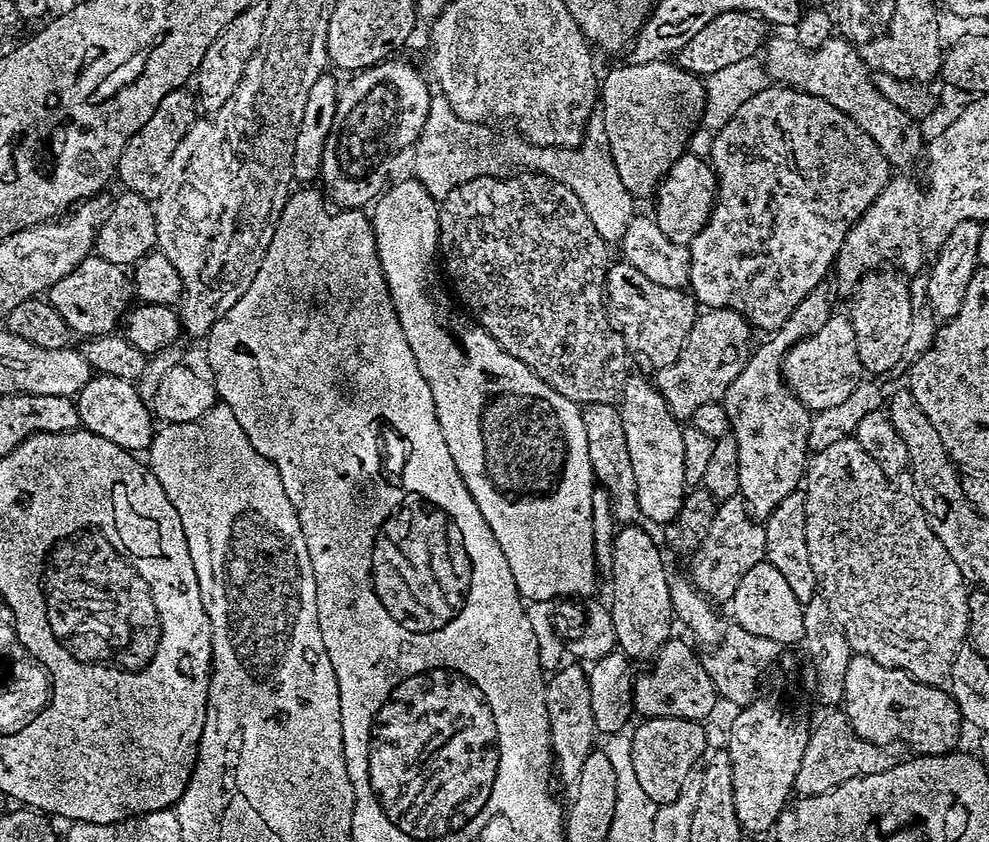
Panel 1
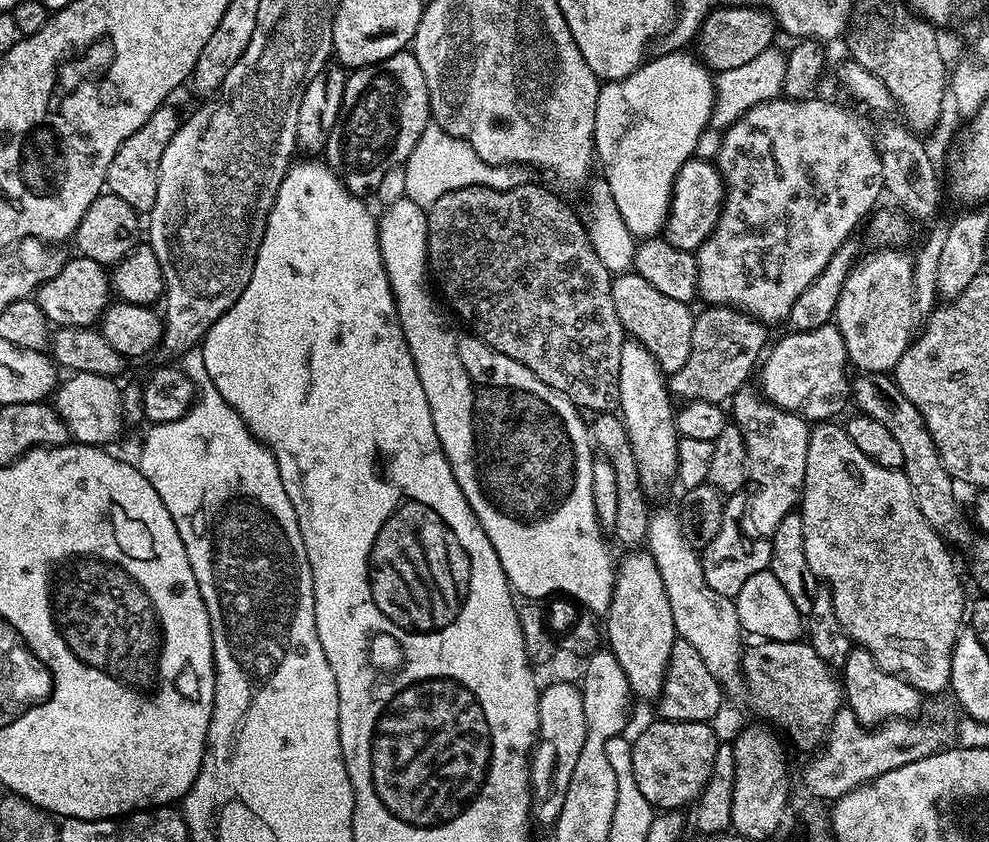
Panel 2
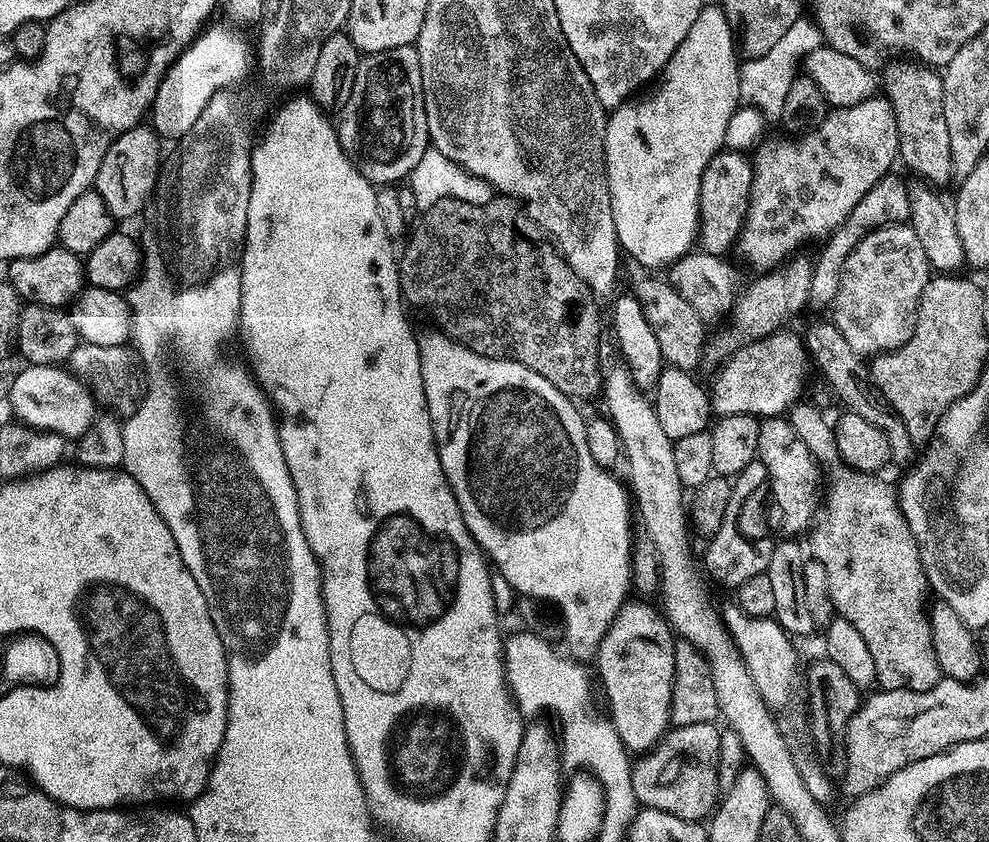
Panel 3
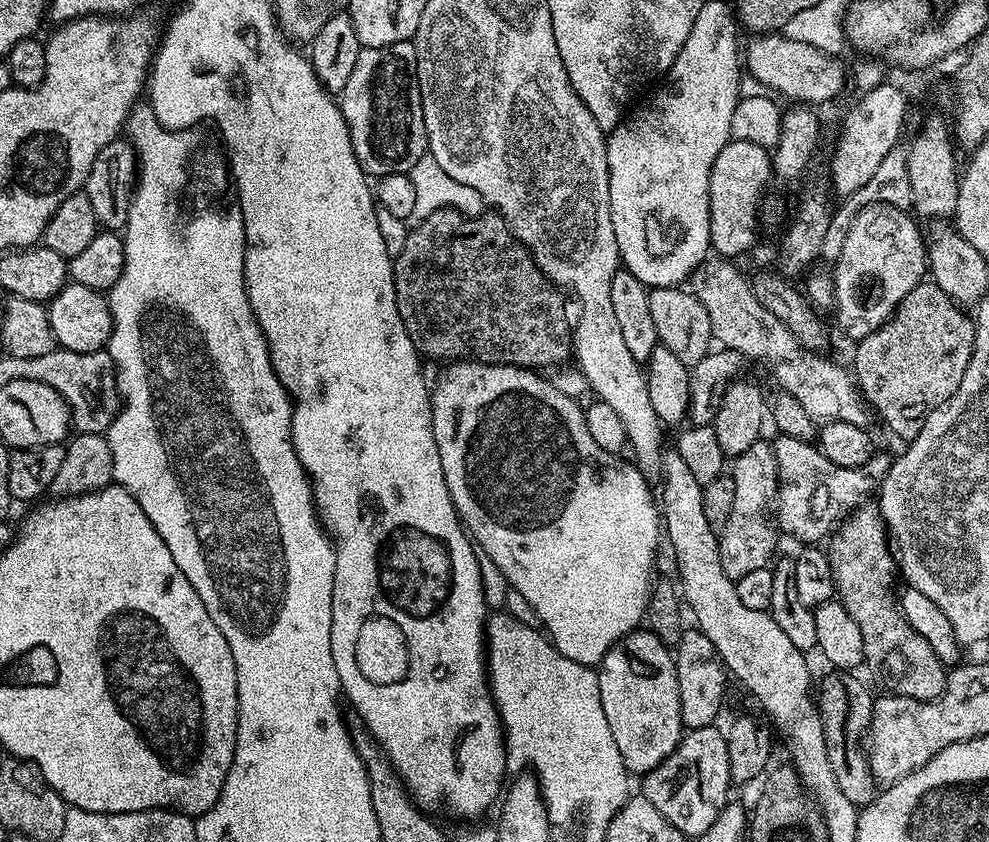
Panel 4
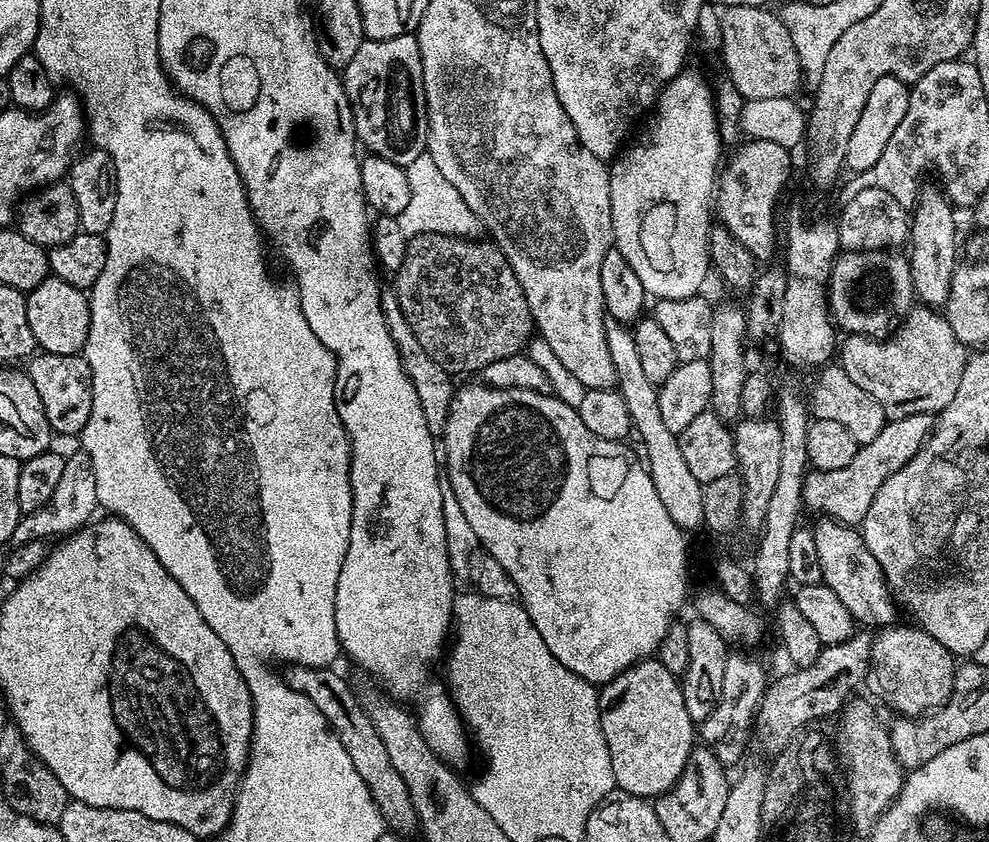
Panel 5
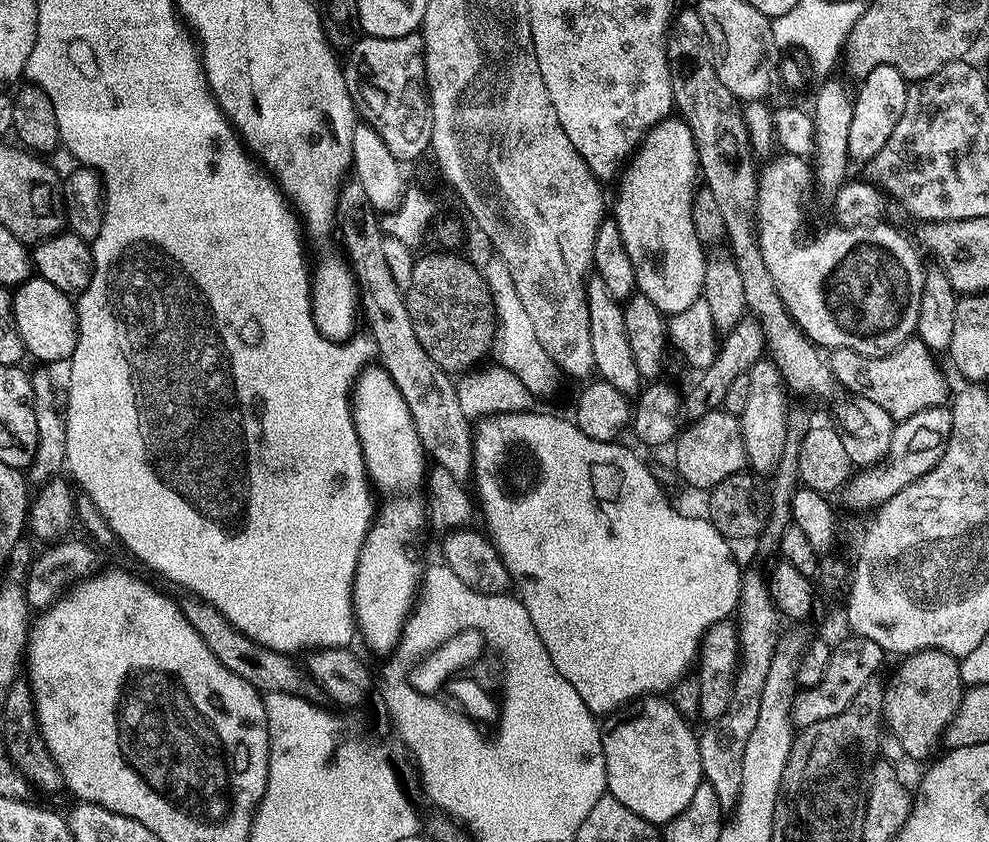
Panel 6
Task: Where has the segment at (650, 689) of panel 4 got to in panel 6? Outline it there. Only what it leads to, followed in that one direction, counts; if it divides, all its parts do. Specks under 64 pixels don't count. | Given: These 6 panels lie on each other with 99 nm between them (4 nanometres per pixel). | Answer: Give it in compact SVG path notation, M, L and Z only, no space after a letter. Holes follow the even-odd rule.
M648 694L639 701L640 709L621 724L603 733L607 795L622 802L631 812L649 820L651 824L663 826L690 804L694 790L702 782L704 771L700 765L700 742L697 733L692 733L688 720L664 697L664 694Z

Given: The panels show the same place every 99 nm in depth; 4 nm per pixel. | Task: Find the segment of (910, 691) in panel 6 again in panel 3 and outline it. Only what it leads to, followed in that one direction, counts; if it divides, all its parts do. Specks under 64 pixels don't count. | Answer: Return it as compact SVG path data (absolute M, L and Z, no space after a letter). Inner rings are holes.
M849 466L839 467L832 472L828 497L822 500L822 515L811 529L811 559L826 566L826 578L830 578L830 598L839 619L850 622L850 626L855 626L858 634L862 634L870 650L870 658L874 658L876 684L884 690L905 688L928 692L942 678L932 641L930 612L926 606L924 609L924 599L930 596L930 587L916 539L900 509L897 489L893 485L891 488L883 480L883 475L859 472Z

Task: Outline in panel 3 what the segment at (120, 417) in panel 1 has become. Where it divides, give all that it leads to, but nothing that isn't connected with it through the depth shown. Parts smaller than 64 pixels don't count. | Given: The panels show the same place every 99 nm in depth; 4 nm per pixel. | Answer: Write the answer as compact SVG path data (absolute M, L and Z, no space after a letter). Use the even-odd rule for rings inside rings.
M29 364L22 374L13 378L10 402L17 421L43 428L45 432L57 432L65 438L86 435L98 417L93 389L77 373L54 364Z

